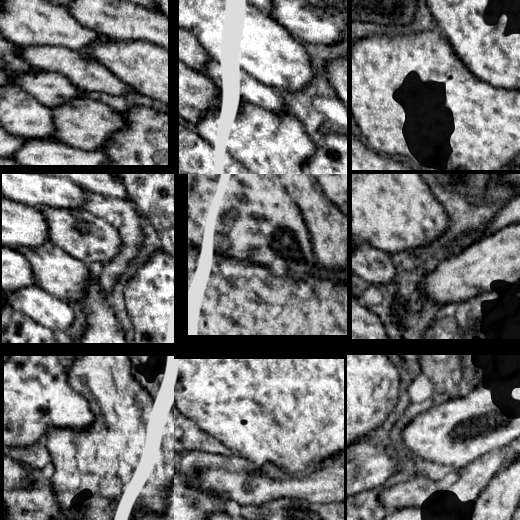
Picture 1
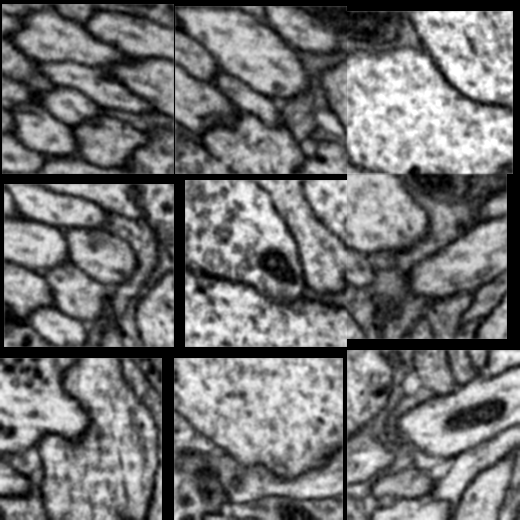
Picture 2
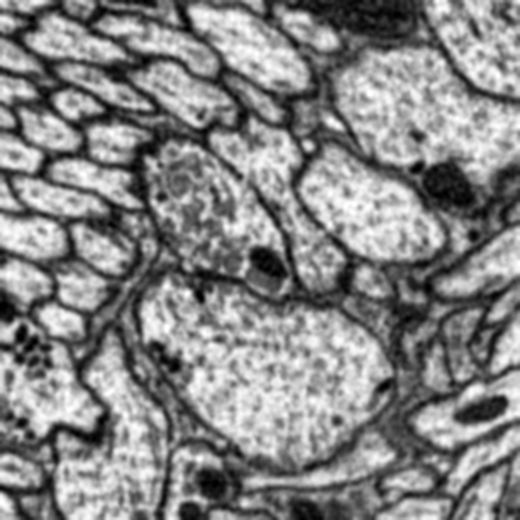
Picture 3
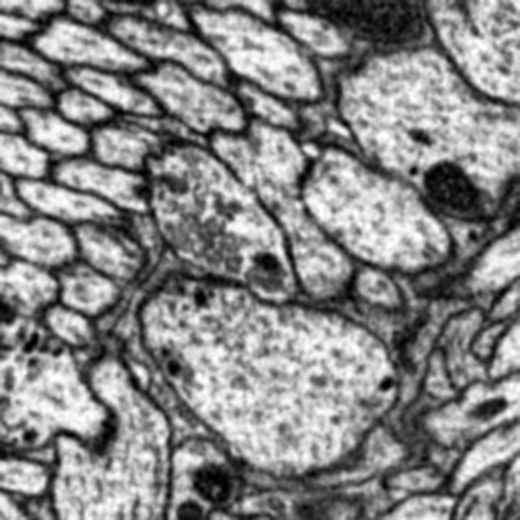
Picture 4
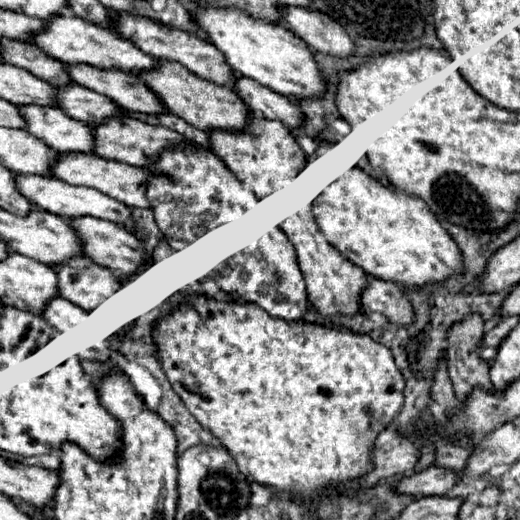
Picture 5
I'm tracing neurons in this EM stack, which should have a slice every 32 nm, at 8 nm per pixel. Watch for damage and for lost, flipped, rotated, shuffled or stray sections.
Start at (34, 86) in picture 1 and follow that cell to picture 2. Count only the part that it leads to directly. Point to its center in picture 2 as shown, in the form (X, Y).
(68, 105)

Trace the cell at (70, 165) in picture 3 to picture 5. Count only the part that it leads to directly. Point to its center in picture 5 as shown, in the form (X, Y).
(127, 184)

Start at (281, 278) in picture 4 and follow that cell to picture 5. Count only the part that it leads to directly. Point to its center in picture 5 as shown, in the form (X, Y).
(204, 212)

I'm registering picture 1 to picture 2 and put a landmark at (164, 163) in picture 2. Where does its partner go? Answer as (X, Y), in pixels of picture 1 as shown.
(151, 149)

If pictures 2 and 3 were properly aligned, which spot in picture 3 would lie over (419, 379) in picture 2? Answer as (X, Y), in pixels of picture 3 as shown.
(419, 376)

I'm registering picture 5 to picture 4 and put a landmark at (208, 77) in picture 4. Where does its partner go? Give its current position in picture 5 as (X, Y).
(204, 71)

